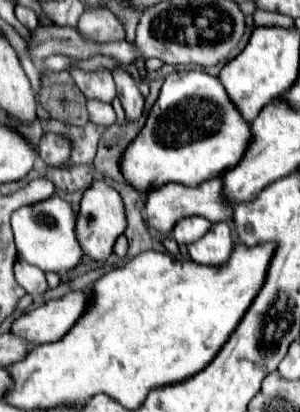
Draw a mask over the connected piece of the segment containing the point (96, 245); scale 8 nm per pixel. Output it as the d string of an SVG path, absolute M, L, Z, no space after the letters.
M94 181L80 203L80 213L78 213L78 241L84 249L84 253L96 261L104 261L112 255L112 247L116 239L126 231L126 213L124 213L124 203L120 193L106 185L104 181Z

